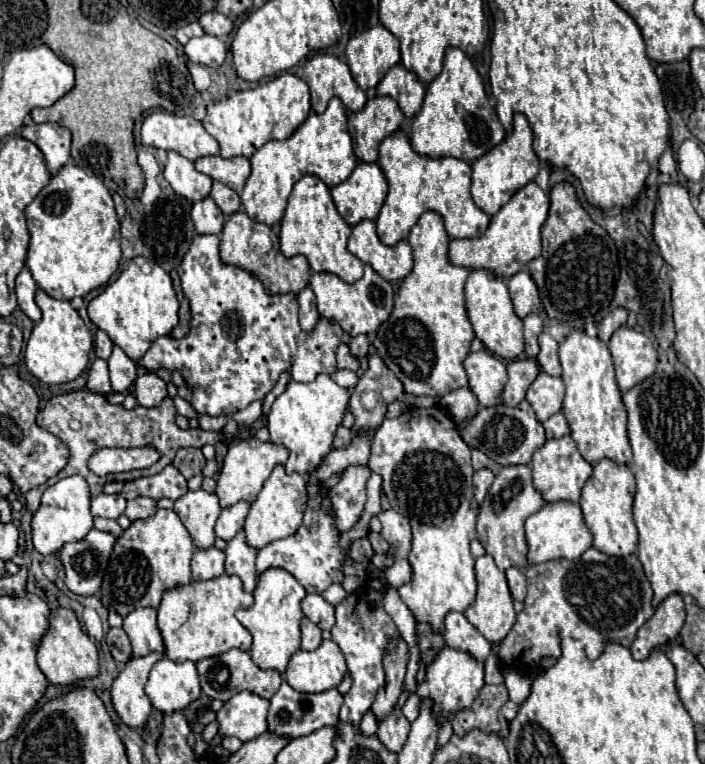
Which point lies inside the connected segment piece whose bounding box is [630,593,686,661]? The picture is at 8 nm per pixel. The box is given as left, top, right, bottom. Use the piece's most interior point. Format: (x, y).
(665, 624)

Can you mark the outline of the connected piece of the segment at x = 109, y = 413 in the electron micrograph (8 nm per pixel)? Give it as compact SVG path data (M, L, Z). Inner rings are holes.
M82 389L82 391L72 391L72 393L64 393L64 395L58 395L58 397L52 397L44 409L38 413L36 417L36 423L38 427L46 429L48 433L56 435L58 439L62 439L70 451L70 459L66 463L66 467L52 479L48 479L44 485L38 485L34 489L30 489L26 493L26 509L28 511L36 511L38 505L40 505L40 497L44 493L46 487L54 485L58 479L64 479L64 477L70 477L70 475L80 475L86 479L86 483L90 485L90 495L96 497L100 491L102 491L102 477L94 475L90 469L88 469L88 459L92 457L92 453L96 453L98 449L102 447L142 447L142 445L154 445L158 447L162 459L152 467L152 469L146 469L146 471L130 471L130 473L122 473L122 475L110 475L108 479L110 481L132 481L132 479L138 479L138 477L146 477L146 475L156 475L160 473L166 465L172 463L174 455L178 449L182 447L204 447L204 445L216 445L218 441L226 443L226 445L234 445L238 441L244 441L244 439L250 439L254 437L254 433L264 427L264 417L258 417L252 425L238 425L238 433L232 437L232 439L226 439L224 437L224 431L204 431L204 429L180 429L176 425L176 407L172 403L170 397L166 397L158 407L154 409L146 409L146 407L136 407L132 411L124 409L122 405L112 405L104 395L98 395L98 393L92 393L88 389Z

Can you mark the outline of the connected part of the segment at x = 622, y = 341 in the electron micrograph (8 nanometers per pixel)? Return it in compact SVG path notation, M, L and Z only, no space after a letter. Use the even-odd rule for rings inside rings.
M620 327L618 331L614 331L608 349L614 359L616 383L622 393L630 391L642 379L650 377L656 369L656 349L652 341L640 331Z

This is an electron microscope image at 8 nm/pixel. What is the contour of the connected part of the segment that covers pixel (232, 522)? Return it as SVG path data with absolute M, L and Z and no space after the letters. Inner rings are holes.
M240 501L234 507L222 509L222 513L216 521L216 529L214 529L216 537L220 537L224 541L230 541L244 527L248 511L250 511L250 505L246 501Z

